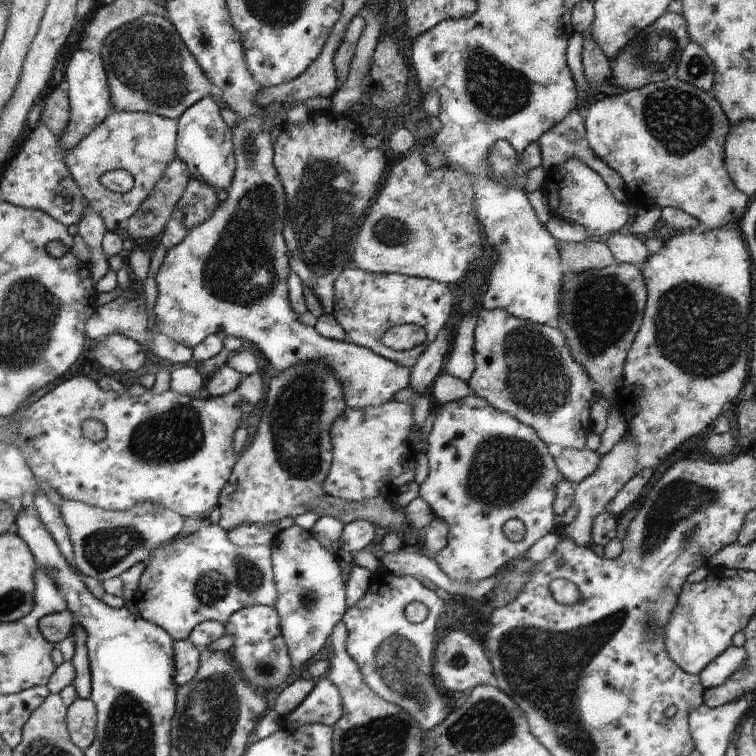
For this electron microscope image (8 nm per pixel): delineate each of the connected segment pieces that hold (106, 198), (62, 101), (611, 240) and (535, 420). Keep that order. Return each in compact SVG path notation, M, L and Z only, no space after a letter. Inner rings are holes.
M114 111L72 150L68 150L66 167L86 198L89 209L102 218L107 231L125 230L126 222L148 198L168 162L174 160L176 142L177 120L153 113ZM118 169L134 178L134 187L128 193L114 193L100 184L102 174Z
M60 88L48 94L48 98L41 102L44 109L41 110L40 120L56 137L60 137L68 125L70 118L70 104L68 106L68 96Z
M616 231L608 236L606 246L611 250L618 263L626 263L638 267L650 256L646 245L632 233L622 234Z
M481 308L472 350L474 372L467 384L476 396L533 428L548 447L556 445L562 450L586 450L586 437L591 432L589 410L596 397L588 383L590 377L587 370L574 358L568 341L558 327L519 319L502 309L489 311Z

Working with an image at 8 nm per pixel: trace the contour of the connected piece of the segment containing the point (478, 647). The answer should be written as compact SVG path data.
M450 630L446 638L436 646L434 655L434 677L444 690L463 692L480 685L497 686L496 675L492 672L492 664L488 661L484 644L479 644L462 630Z

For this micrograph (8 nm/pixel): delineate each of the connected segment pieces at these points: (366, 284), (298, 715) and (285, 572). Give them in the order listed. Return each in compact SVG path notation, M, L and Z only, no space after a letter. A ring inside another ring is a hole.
M349 266L334 282L333 318L344 328L350 343L372 350L374 354L392 360L404 368L412 368L420 354L432 344L438 332L446 326L456 305L454 296L447 285L423 277L410 277L400 274L370 274ZM416 324L424 328L427 342L408 351L396 351L382 344L384 332L394 326Z
M320 678L315 680L314 688L302 704L284 718L288 728L298 728L302 724L326 724L334 726L336 720L342 716L342 700L340 694L330 680Z
M297 525L273 538L271 560L278 592L272 607L279 615L280 633L292 662L304 664L325 647L334 626L346 613L346 576L340 570L337 554L326 550L312 532Z

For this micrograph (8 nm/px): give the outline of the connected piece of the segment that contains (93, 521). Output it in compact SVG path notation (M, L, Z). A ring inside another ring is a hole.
M56 500L74 547L76 568L100 583L121 576L139 562L146 562L152 550L172 542L182 532L185 521L180 514L154 506L152 502L136 504L122 512L92 508L79 501Z

